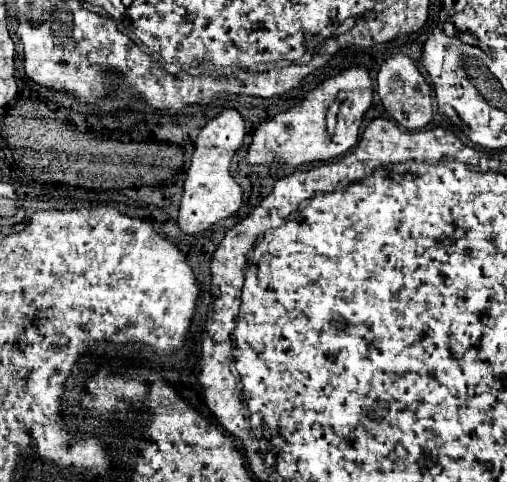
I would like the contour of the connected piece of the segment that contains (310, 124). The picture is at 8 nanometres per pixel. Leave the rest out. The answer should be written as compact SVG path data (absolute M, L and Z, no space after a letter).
M359 65L345 69L339 77L323 81L299 105L287 113L275 115L271 121L257 127L253 141L247 147L247 165L269 165L277 159L289 167L299 167L313 161L327 161L345 155L359 141L363 115L373 101L371 87L369 71Z

